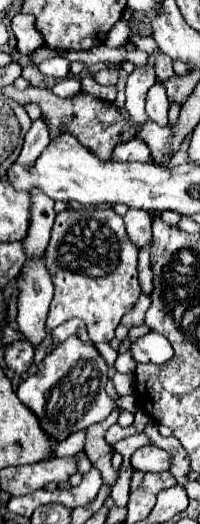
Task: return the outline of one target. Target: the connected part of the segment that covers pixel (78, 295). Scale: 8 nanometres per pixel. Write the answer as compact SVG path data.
M69 208L59 212L47 246L47 266L55 284L47 328L55 328L71 318L81 318L95 344L111 342L125 314L125 306L133 306L141 294L137 256L139 248L129 240L125 222L115 210Z

